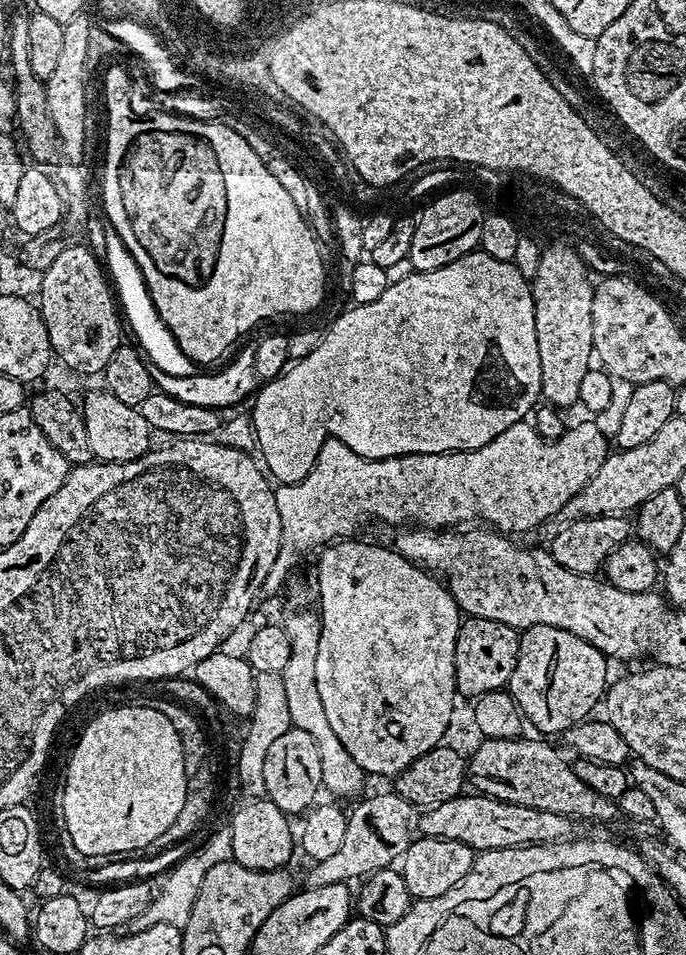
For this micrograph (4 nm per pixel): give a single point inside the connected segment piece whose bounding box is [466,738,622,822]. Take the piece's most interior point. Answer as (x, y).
(530, 773)

